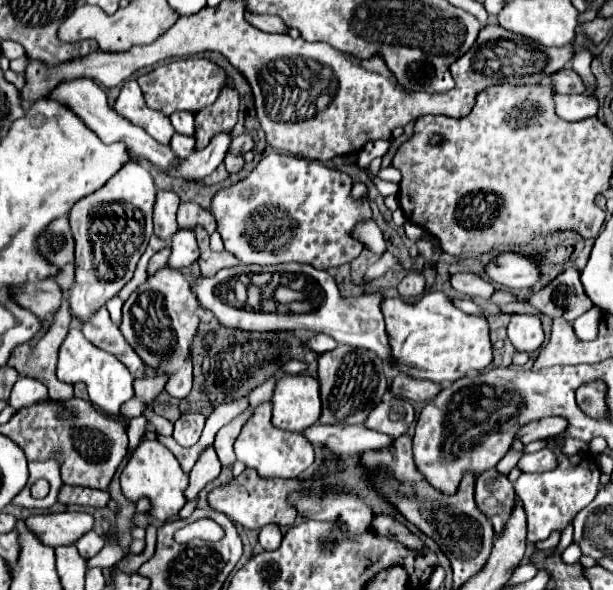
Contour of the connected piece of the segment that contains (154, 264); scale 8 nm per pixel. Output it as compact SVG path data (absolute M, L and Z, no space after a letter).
M163 248L163 250L159 250L159 252L155 252L153 256L151 256L151 260L149 260L149 266L147 266L147 274L149 276L153 276L157 270L161 270L163 266L167 266L167 260L169 260L169 248Z

